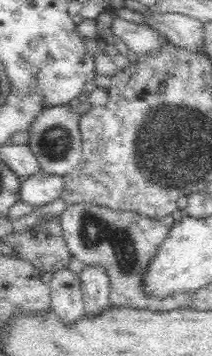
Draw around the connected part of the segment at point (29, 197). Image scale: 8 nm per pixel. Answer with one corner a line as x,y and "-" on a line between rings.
38,172
23,178
21,200
35,207
46,206
62,199
66,186
63,175

